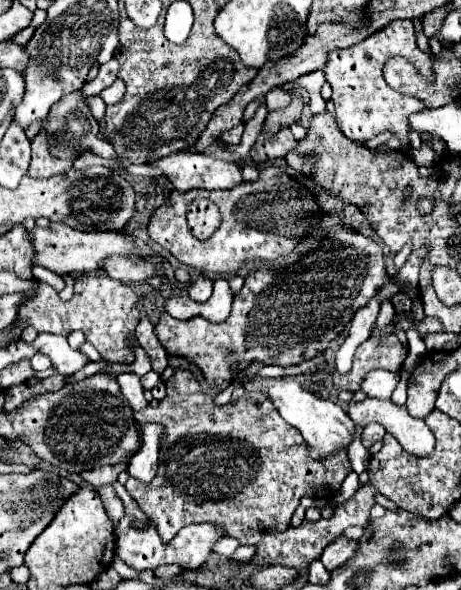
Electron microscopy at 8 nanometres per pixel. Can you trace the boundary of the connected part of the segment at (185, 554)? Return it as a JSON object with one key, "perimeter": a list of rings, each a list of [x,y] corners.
{"perimeter":[[[115,481],[113,487],[117,489],[117,495],[121,497],[123,507],[125,507],[123,519],[115,525],[115,555],[123,563],[127,563],[131,569],[135,569],[137,573],[155,571],[159,565],[179,565],[185,571],[197,569],[211,555],[211,547],[215,545],[215,541],[219,541],[223,537],[219,527],[215,527],[213,523],[199,523],[199,525],[183,527],[169,543],[163,543],[159,533],[155,531],[155,525],[147,519],[147,515],[143,515],[143,511],[135,503],[135,499],[131,499],[127,489],[123,485],[119,485],[119,481]]]}

